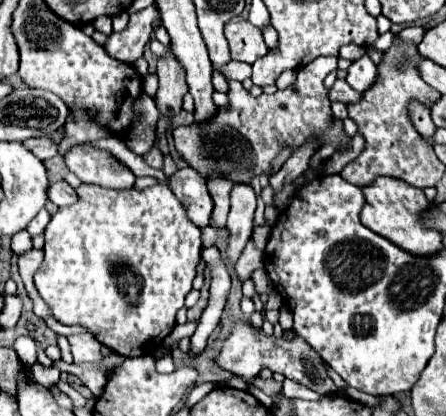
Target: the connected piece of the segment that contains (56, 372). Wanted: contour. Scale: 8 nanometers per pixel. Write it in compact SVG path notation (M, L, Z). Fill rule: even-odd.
M38 361L35 365L31 366L31 370L35 380L44 387L54 385L60 379L61 372L57 367L46 368Z

